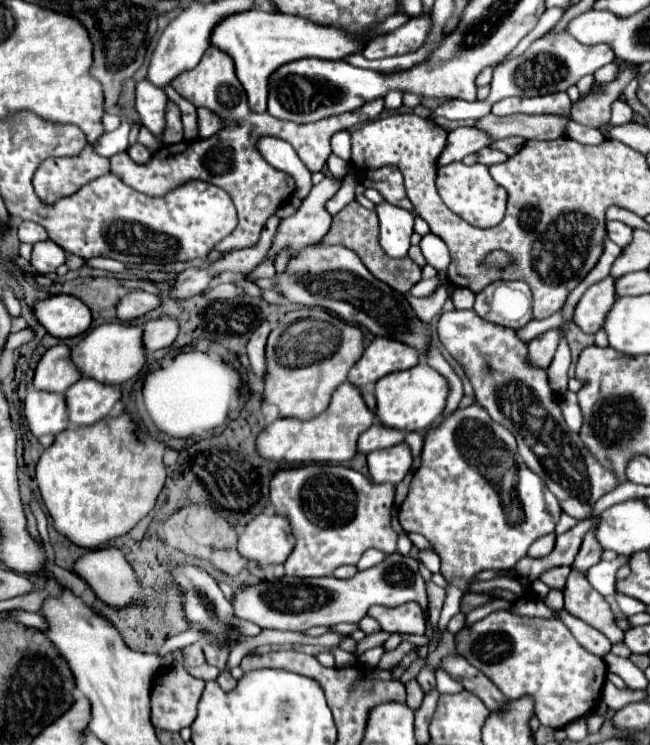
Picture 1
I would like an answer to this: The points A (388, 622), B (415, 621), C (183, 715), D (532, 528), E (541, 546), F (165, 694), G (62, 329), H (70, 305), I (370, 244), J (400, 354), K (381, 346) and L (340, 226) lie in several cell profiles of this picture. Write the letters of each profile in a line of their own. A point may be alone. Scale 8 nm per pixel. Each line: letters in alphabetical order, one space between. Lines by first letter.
A B
C F
D
E
G H
I L
J K

